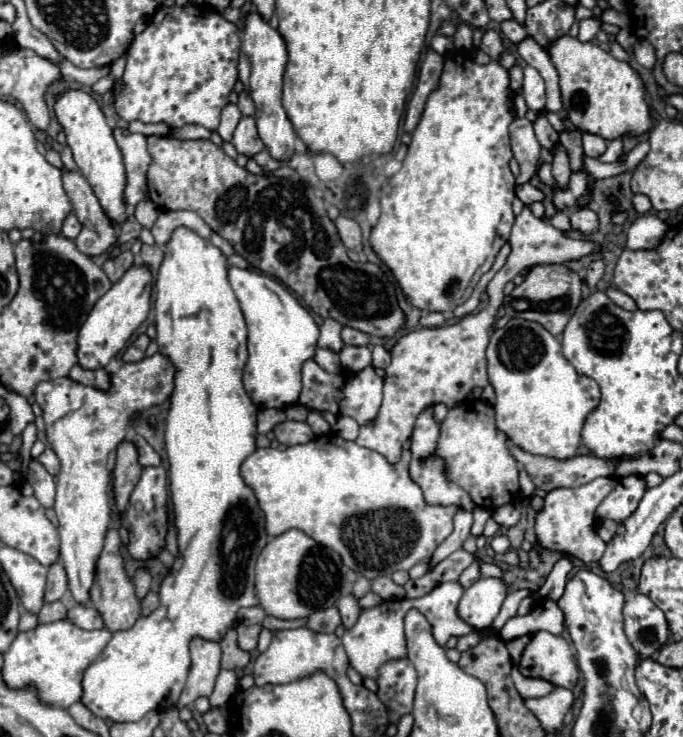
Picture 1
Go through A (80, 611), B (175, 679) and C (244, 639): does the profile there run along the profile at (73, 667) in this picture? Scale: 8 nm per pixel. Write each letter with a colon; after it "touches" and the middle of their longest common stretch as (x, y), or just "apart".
A: touches (82, 628)
B: touches (90, 664)
C: apart

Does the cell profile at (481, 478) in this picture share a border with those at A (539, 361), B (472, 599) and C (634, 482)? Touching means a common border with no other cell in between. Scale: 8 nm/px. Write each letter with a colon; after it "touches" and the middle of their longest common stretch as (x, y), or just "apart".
A: touches (497, 427)
B: apart
C: apart

